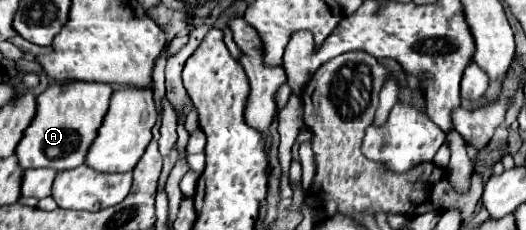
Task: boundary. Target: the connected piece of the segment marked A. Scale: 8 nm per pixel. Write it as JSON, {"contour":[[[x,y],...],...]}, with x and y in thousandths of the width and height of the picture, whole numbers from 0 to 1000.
{"contour":[[[133,352],[118,370],[95,370],[84,404],[68,422],[68,500],[30,639],[38,726],[91,726],[106,743],[125,743],[156,717],[167,639],[179,613],[183,570],[205,483],[209,413],[213,378],[205,361]]]}

